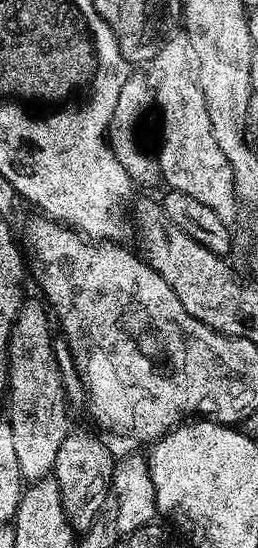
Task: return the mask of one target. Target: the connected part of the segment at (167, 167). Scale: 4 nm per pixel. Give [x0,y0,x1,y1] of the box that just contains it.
[148,36,240,223]

